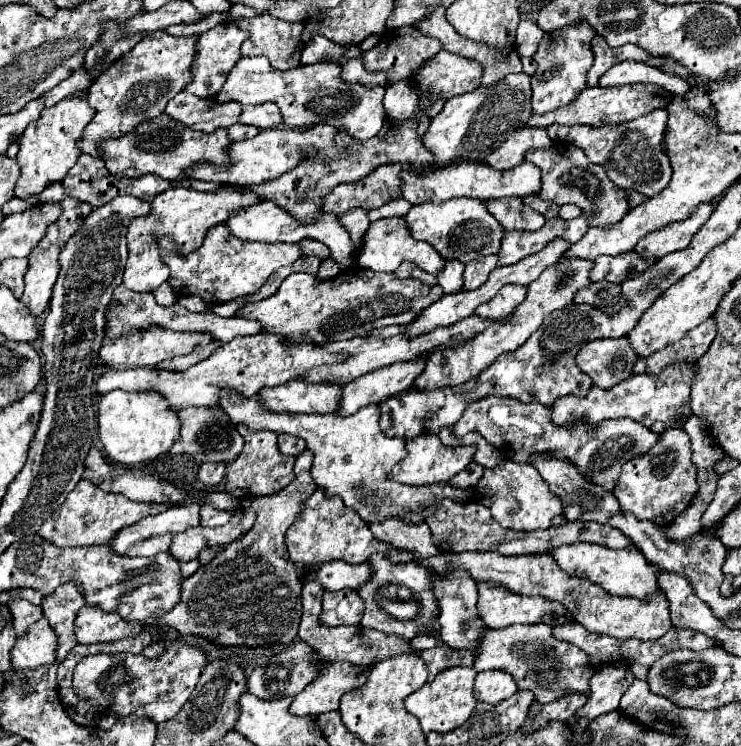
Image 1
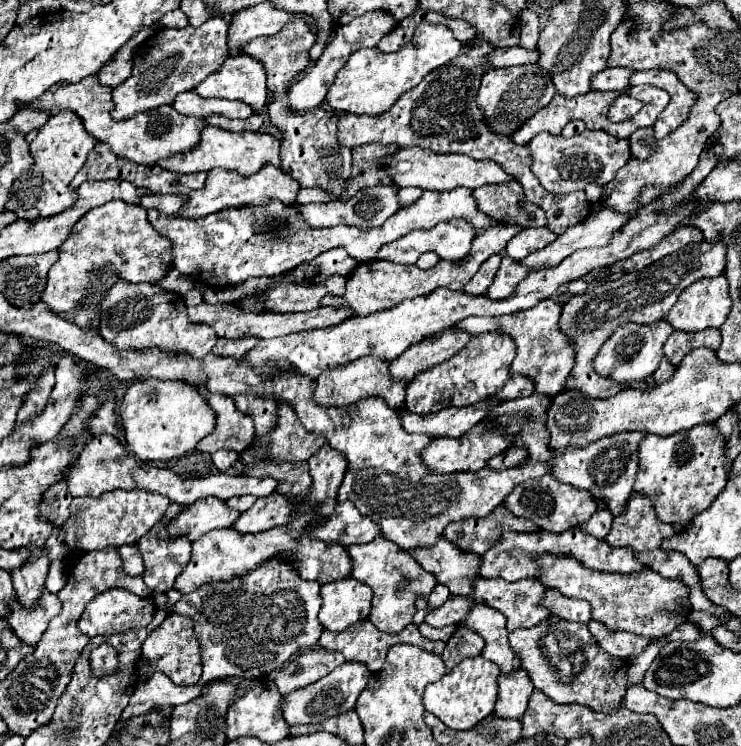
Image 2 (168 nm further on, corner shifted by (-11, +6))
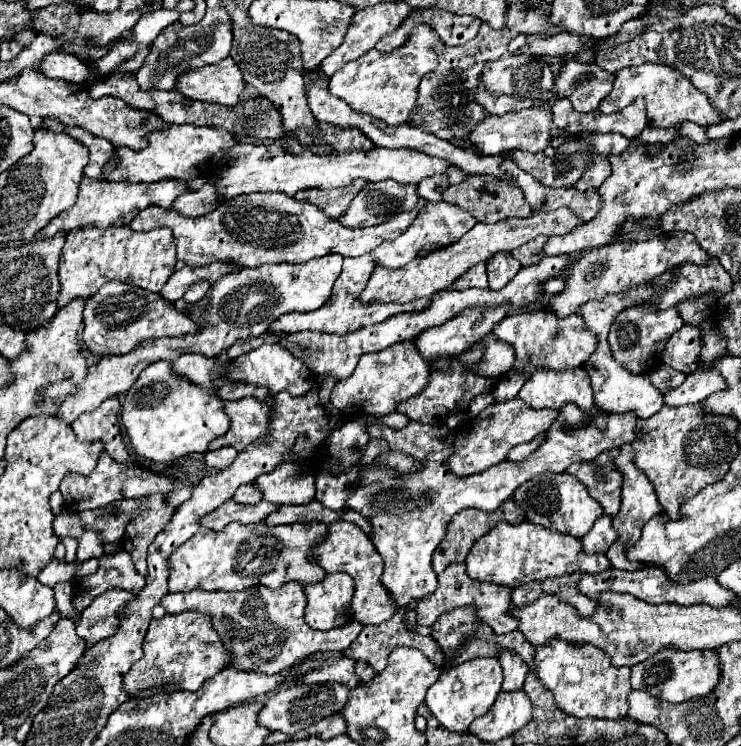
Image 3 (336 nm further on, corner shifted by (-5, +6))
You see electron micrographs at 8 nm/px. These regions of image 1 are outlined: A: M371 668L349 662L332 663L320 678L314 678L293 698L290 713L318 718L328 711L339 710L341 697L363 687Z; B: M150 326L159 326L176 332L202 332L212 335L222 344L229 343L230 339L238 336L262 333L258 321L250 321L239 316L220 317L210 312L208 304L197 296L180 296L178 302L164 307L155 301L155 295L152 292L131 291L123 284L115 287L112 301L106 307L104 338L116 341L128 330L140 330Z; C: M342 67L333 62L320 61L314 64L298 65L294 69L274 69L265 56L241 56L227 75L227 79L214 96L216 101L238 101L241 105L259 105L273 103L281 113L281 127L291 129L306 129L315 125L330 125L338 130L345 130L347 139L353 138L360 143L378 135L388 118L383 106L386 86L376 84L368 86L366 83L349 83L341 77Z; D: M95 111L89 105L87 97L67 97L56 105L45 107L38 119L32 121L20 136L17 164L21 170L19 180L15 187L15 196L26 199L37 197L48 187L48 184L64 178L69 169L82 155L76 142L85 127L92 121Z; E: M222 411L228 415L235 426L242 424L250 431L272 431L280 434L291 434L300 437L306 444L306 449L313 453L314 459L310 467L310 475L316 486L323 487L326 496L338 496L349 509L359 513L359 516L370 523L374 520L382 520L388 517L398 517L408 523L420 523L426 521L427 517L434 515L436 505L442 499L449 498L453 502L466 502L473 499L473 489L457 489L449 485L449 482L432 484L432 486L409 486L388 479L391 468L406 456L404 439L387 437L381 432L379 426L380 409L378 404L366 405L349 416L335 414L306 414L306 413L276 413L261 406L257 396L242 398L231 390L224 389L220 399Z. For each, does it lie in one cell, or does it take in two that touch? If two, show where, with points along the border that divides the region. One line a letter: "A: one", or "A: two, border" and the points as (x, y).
A: one
B: two, border (178, 302), (194, 312), (209, 312)
C: one
D: one
E: one

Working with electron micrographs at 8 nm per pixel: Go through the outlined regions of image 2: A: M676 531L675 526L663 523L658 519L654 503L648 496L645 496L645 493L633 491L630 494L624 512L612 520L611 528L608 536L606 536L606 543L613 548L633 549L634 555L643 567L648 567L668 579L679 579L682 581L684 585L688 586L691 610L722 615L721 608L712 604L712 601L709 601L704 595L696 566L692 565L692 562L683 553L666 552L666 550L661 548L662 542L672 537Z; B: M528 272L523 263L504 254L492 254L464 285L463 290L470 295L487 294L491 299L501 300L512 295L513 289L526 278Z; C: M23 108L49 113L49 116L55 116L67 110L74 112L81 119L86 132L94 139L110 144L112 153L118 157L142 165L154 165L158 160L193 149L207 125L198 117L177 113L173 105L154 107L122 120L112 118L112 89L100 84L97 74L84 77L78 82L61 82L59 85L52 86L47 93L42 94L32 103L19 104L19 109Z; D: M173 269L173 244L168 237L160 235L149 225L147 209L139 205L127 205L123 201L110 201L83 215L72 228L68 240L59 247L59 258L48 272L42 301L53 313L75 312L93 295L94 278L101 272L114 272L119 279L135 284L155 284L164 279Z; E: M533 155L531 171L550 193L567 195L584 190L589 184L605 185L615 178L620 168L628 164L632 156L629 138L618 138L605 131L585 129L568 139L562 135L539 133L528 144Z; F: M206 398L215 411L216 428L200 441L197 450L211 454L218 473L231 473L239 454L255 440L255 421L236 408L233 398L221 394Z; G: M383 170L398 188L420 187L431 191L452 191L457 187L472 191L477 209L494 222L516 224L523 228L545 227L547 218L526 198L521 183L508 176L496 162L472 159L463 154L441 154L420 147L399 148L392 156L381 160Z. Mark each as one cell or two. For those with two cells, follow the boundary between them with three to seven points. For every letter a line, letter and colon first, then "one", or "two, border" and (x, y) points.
A: one
B: two, border (504, 255), (491, 284), (487, 288), (487, 293)
C: one
D: one
E: one
F: two, border (211, 454), (216, 450), (225, 448), (233, 449), (238, 454)
G: two, border (512, 180), (481, 184), (470, 189)

